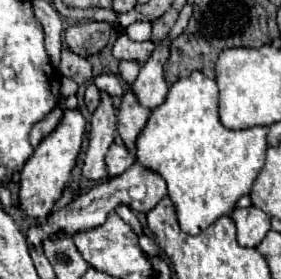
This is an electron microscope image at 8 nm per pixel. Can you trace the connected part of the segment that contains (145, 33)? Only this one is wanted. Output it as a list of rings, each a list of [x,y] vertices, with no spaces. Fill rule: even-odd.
[[[134,22],[126,28],[126,34],[130,40],[136,40],[136,42],[152,40],[152,24],[150,22]]]

